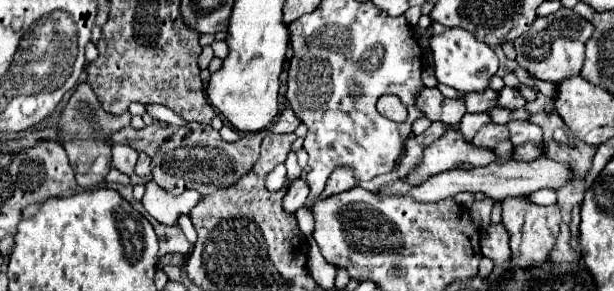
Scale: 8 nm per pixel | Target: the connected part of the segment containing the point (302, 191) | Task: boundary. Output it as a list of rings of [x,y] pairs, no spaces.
[[[305,179],[295,181],[295,183],[289,187],[289,191],[285,193],[285,197],[283,197],[283,211],[285,211],[287,215],[295,215],[295,211],[297,211],[299,207],[303,207],[307,195],[309,195],[309,187],[307,187]]]

